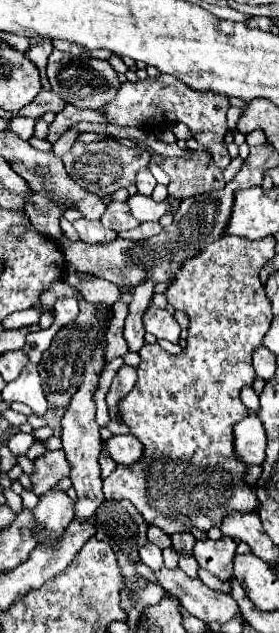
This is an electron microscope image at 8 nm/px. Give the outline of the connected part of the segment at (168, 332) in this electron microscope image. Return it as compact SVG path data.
M149 307L147 313L143 315L143 325L145 325L145 331L153 333L157 339L167 339L171 343L177 343L179 341L179 323L175 321L175 317L165 311L165 309L159 309L159 307Z

